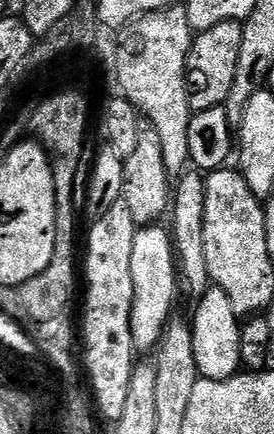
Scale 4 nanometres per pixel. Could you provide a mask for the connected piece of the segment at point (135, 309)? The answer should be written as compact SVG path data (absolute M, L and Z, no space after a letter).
M154 223L138 228L131 250L131 283L135 283L131 307L131 335L134 350L156 350L166 325L174 316L173 300L179 293L179 266L173 252L173 238L168 228Z

